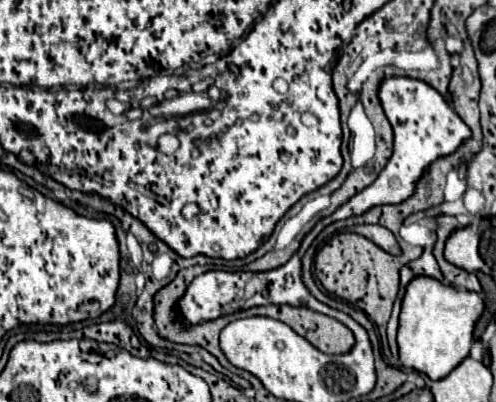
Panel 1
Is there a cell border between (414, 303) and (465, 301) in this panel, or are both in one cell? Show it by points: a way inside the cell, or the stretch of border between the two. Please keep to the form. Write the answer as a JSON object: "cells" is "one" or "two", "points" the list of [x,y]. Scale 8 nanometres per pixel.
{"cells":"one","points":[[416,306]]}

